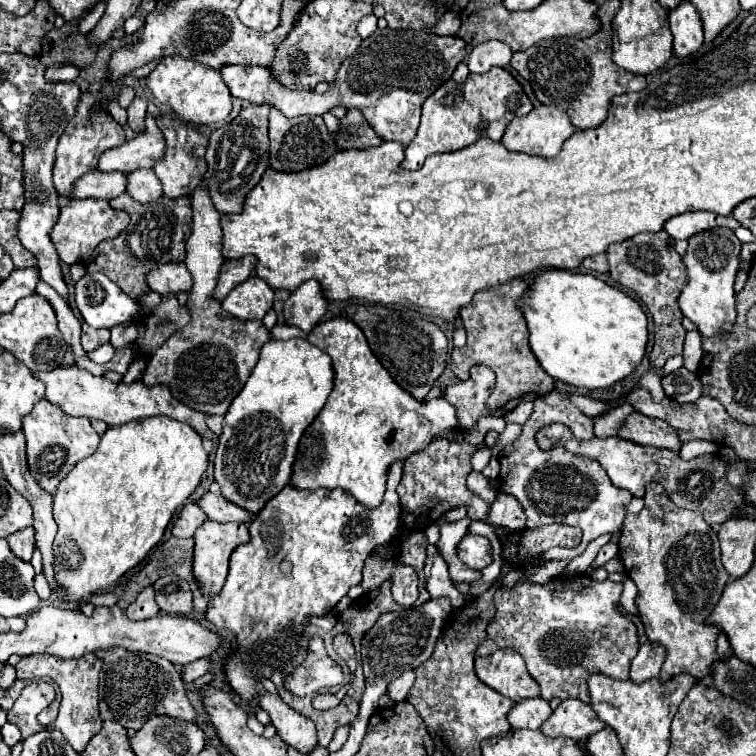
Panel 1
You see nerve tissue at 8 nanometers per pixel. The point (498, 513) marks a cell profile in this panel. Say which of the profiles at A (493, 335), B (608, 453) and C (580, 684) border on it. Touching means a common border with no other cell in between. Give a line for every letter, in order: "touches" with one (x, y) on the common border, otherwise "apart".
A: apart
B: apart
C: apart

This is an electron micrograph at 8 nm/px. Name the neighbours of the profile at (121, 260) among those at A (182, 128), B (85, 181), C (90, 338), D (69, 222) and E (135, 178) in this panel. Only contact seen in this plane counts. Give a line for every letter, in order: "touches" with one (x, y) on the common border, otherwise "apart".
A: touches (175, 198)
B: touches (117, 195)
C: apart
D: touches (118, 234)
E: touches (140, 201)

